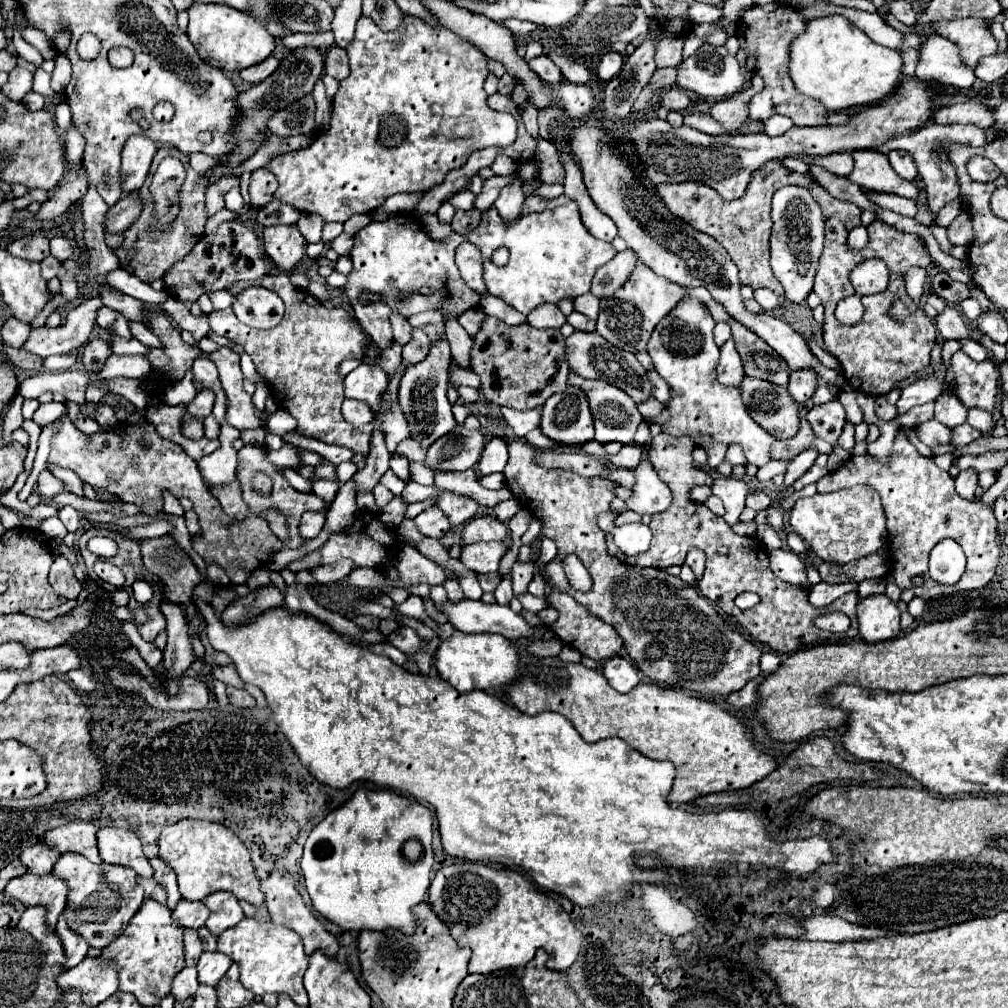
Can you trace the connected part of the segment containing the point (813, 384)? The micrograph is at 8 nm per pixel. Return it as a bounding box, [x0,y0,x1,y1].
[787,368,817,404]

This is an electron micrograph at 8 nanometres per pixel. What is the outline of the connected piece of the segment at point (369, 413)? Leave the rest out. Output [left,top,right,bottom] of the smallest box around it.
[341,398,373,426]

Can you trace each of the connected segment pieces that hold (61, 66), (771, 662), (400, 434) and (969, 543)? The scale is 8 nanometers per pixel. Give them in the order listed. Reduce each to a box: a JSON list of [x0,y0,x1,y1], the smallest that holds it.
[[51,54,71,90],[761,652,781,674],[385,408,411,454],[817,432,1001,600]]

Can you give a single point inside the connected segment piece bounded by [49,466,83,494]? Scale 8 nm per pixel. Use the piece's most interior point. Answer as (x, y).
(72, 482)

